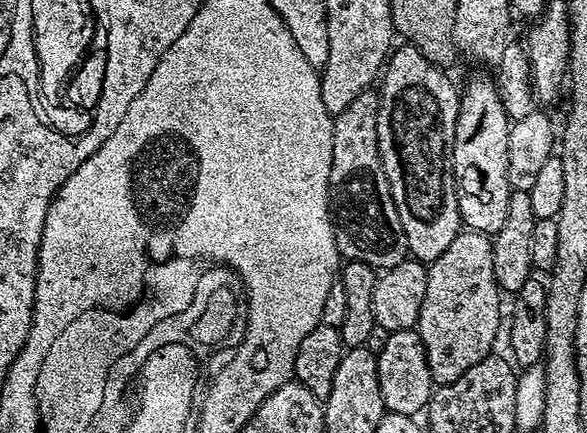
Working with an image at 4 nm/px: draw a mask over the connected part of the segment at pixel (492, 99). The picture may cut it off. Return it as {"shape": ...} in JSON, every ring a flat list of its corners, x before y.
{"shape":[[490,74,479,75,471,83,461,87,459,96,459,116,455,130,455,144,451,150,451,166,455,172,455,192,459,198,459,217,462,226,468,231,479,231,483,235,494,236,505,221,505,209,509,209,511,186,507,176,507,138,509,137,509,120,499,100,499,91]]}

